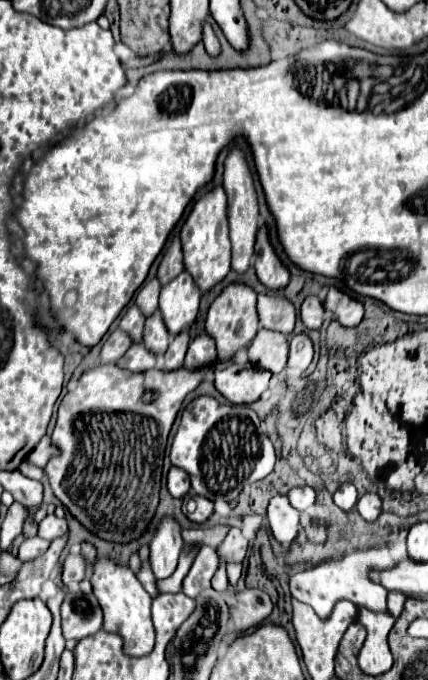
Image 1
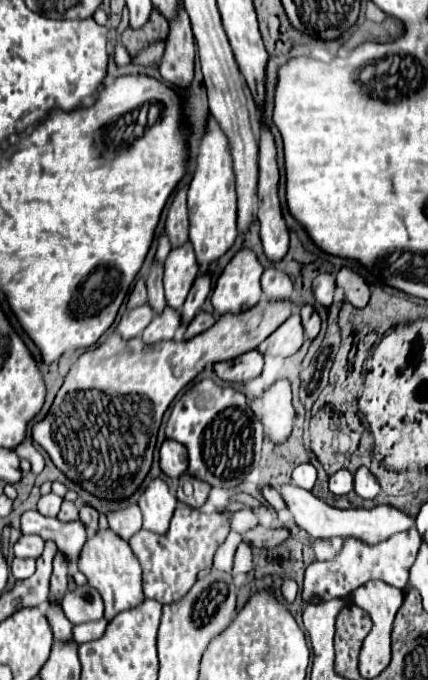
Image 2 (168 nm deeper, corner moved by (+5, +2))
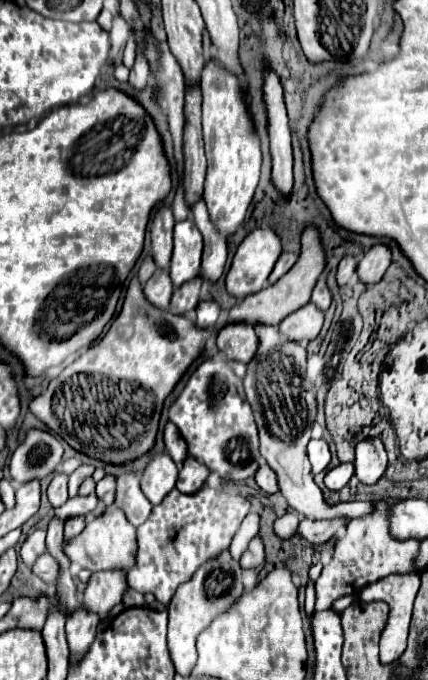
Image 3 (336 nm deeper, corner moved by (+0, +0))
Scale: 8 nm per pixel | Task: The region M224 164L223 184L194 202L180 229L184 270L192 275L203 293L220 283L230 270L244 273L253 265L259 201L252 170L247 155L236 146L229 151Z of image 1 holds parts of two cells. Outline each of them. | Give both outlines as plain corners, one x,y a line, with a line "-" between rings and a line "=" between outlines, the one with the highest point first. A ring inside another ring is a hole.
233,146
225,159
223,173
223,188
228,197
228,225
230,228
230,240
232,245
231,270
244,273
253,265
256,233
258,231
259,201
255,191
255,181
247,155
242,149
=
223,185
207,191
192,205
180,229
183,249
184,270
188,271
201,292
210,290
220,283
231,270
232,245
228,225
228,197

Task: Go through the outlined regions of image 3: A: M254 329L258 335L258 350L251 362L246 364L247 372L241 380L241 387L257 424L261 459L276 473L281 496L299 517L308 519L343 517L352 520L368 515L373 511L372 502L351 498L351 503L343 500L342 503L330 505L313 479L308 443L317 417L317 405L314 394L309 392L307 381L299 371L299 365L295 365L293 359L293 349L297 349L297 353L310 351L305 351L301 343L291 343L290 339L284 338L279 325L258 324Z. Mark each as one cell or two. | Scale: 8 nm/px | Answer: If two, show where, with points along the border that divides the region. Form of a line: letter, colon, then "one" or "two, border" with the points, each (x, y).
A: one

